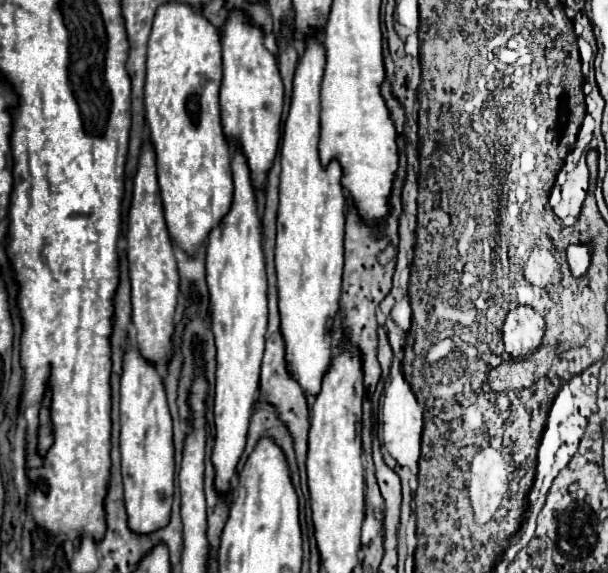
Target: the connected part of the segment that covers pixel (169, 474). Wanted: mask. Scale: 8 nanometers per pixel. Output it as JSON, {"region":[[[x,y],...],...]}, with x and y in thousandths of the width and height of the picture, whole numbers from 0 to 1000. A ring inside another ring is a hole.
{"region":[[[206,606],[202,623],[202,658],[199,658],[199,829],[206,857],[209,916],[229,934],[245,934],[262,920],[275,920],[285,878],[285,836],[288,836],[288,787],[285,787],[285,738],[275,710],[271,679],[258,644],[242,634],[225,609]]]}

